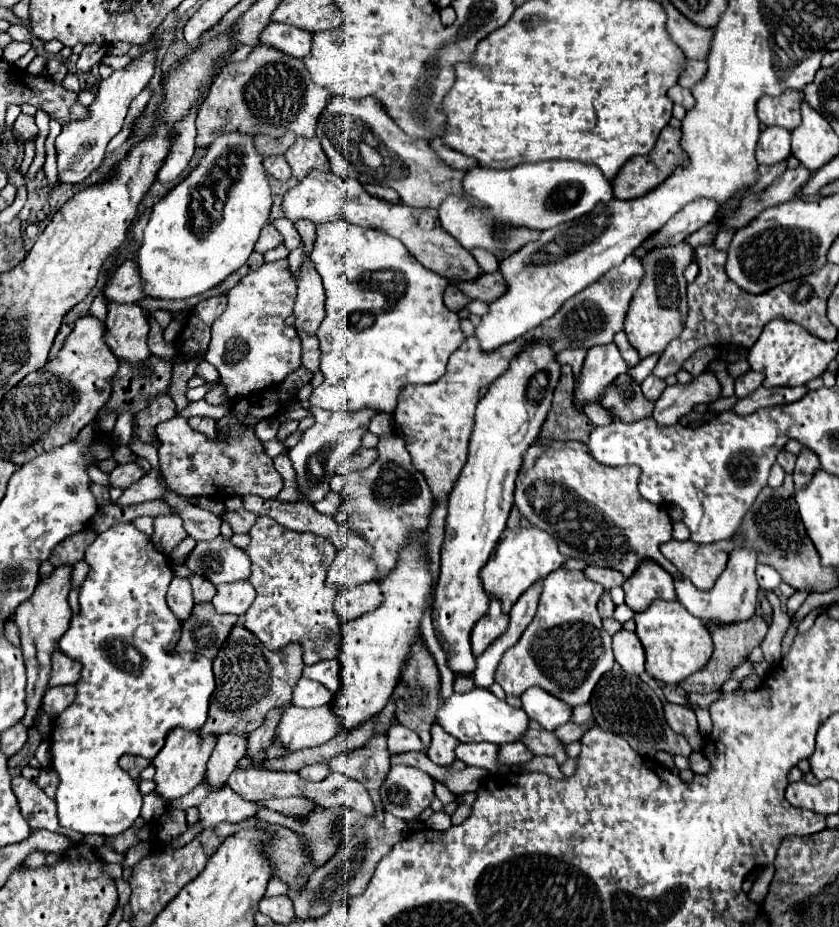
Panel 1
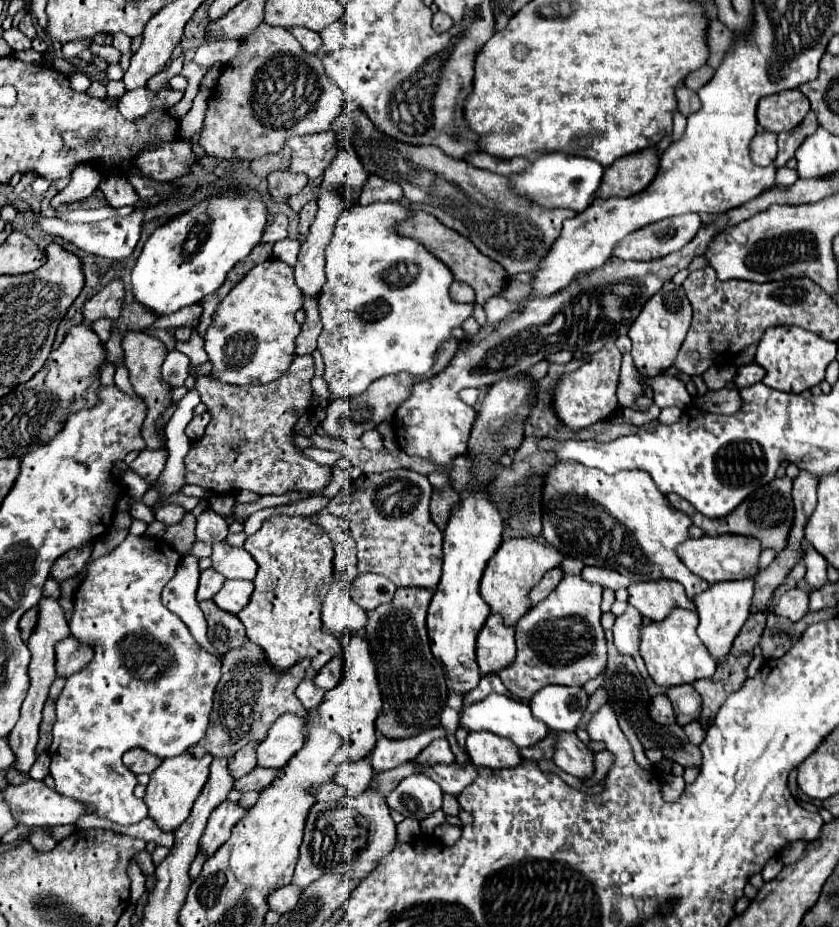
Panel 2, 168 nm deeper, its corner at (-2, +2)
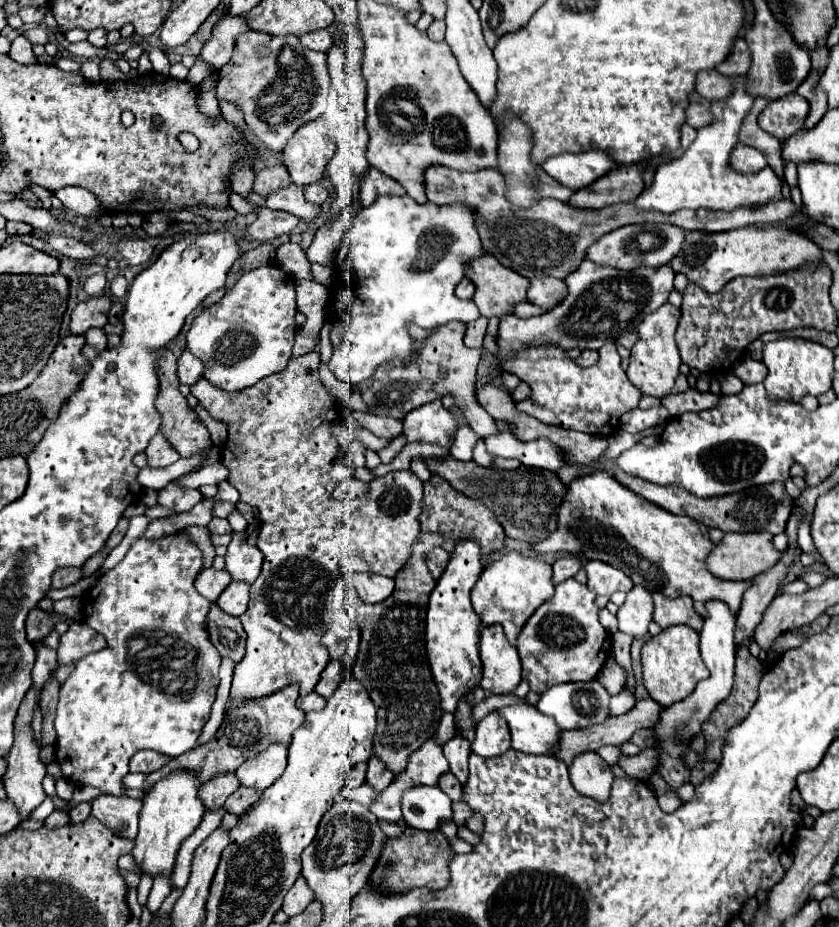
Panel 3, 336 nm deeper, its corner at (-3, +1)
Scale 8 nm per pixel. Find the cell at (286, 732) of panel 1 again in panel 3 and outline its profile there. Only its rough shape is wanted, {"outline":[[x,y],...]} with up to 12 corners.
{"outline":[[273,743],[235,771],[241,785],[267,789],[285,771],[285,743]]}

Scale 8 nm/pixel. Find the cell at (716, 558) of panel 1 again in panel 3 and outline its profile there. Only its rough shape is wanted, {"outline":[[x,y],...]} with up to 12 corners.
{"outline":[[725,533],[705,557],[719,579],[749,581],[779,561],[773,535]]}

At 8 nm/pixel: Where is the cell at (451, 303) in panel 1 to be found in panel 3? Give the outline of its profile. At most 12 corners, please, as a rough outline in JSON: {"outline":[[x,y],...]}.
{"outline":[[467,277],[457,285],[455,295],[459,299],[471,299],[475,293]]}

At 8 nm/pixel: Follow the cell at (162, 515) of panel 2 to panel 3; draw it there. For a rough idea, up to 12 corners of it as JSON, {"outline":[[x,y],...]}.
{"outline":[[165,487],[157,503],[185,513],[201,501],[197,489]]}

